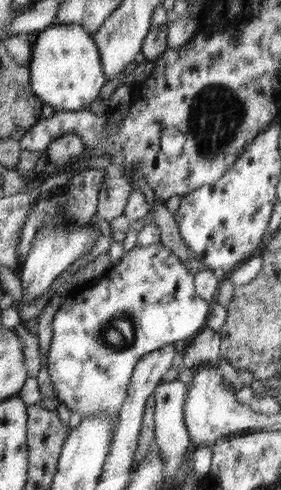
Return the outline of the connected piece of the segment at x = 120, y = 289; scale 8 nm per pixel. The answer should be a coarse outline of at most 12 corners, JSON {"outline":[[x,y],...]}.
{"outline":[[158,241],[72,290],[52,320],[55,397],[113,414],[146,354],[210,303]]}

